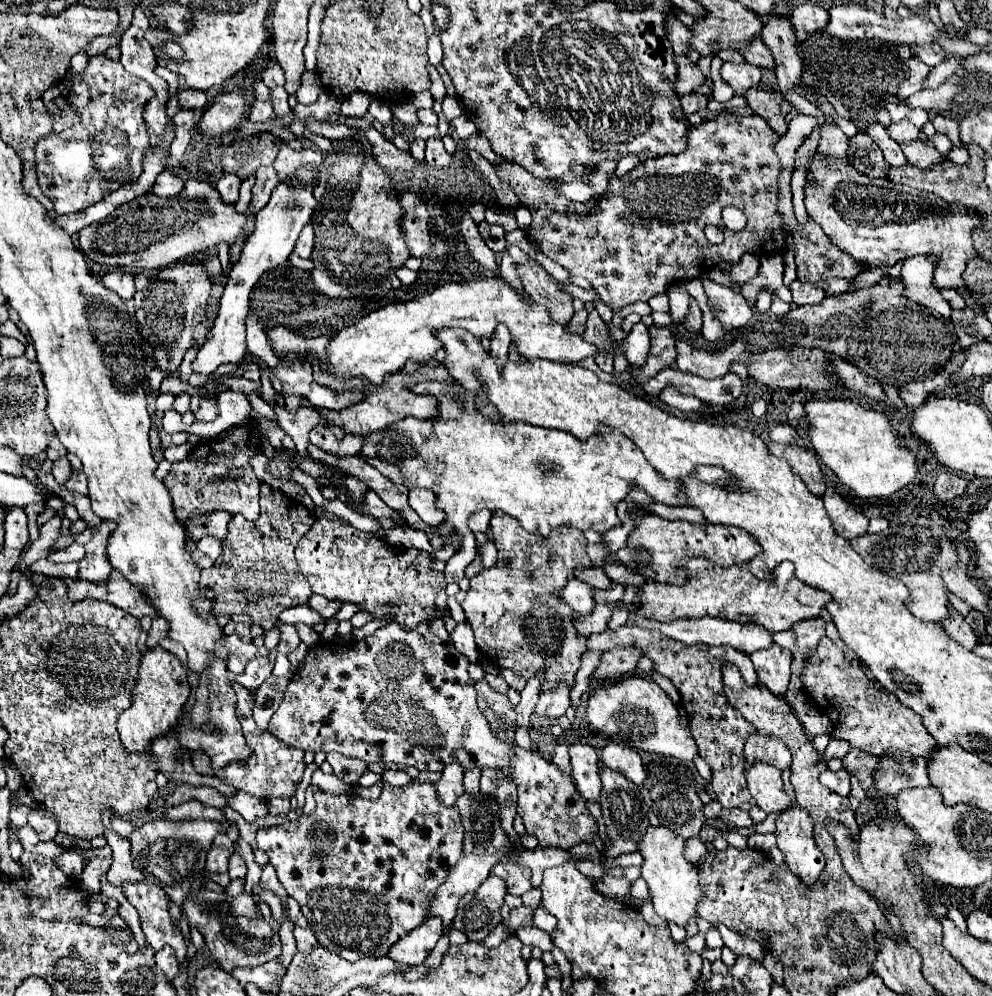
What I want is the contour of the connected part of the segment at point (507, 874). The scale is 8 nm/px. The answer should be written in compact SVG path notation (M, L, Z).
M510 860L502 862L502 864L496 864L492 868L492 874L506 880L506 886L508 886L510 894L522 896L524 892L528 892L532 888L530 886L530 872L526 872L526 868L518 868L518 864L510 864Z

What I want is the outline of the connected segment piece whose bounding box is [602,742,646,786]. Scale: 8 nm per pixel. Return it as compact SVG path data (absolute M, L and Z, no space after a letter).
M610 742L604 750L602 750L602 762L608 768L614 768L618 774L626 776L630 782L634 784L642 784L646 780L646 770L642 766L642 758L638 756L636 750Z

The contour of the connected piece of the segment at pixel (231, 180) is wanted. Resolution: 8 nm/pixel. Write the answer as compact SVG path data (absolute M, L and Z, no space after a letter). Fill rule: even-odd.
M224 174L216 184L216 190L220 192L220 196L232 204L238 200L238 188L240 188L240 180L234 174Z

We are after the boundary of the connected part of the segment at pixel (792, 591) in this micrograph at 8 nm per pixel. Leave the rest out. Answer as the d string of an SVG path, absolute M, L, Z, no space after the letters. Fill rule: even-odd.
M688 558L680 562L680 568L688 572L684 586L646 582L640 588L640 612L652 620L674 620L684 616L714 616L734 622L756 622L770 632L792 630L792 626L804 618L818 618L830 602L830 594L816 590L794 576L792 564L780 564L772 578L756 578L746 564L734 564L722 568L706 558Z

